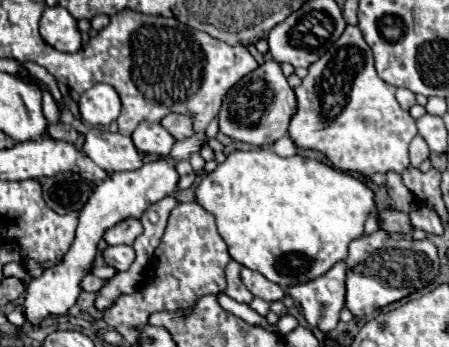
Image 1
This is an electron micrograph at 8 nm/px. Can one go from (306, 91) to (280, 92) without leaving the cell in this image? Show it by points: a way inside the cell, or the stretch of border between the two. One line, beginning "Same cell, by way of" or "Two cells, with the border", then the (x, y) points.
Two cells, with the border (287, 134), (289, 122), (292, 120), (293, 114), (296, 112), (296, 94), (294, 93), (294, 89)

